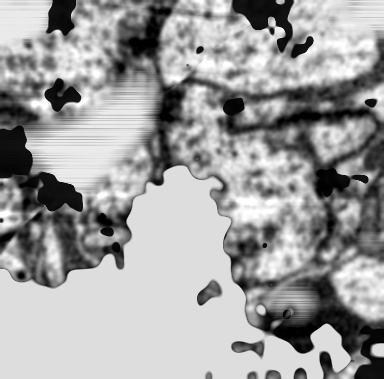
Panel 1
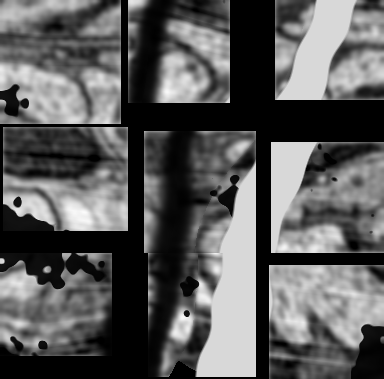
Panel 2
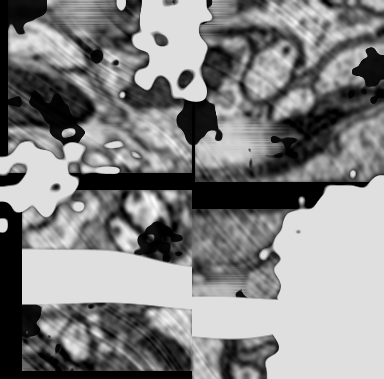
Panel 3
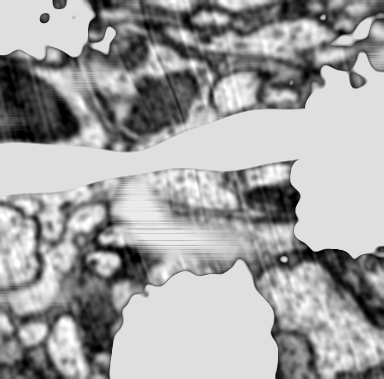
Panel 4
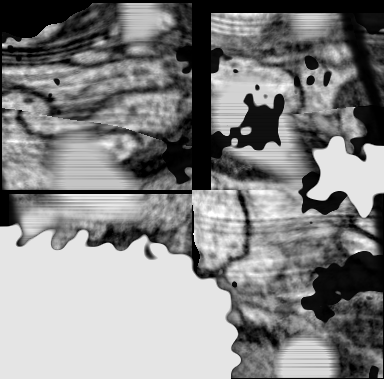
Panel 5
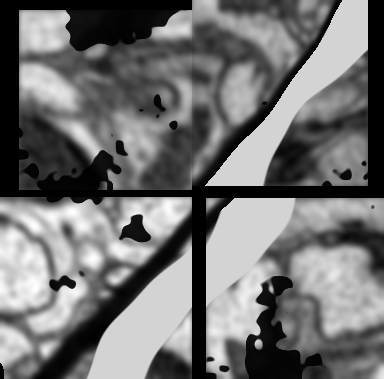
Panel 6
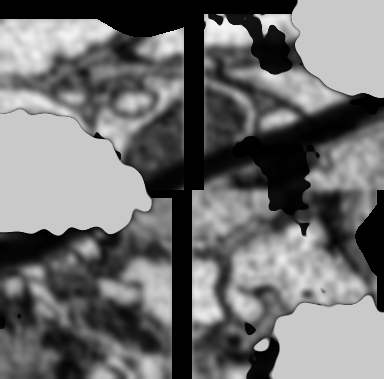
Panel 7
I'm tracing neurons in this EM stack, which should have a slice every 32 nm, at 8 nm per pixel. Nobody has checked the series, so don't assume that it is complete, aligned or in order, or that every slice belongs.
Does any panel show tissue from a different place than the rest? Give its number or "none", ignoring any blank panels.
1

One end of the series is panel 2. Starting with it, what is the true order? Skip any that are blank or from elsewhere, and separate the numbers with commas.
2, 5, 7, 3, 6, 4

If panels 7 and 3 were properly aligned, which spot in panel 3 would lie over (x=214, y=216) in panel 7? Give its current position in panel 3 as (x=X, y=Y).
(x=236, y=245)

